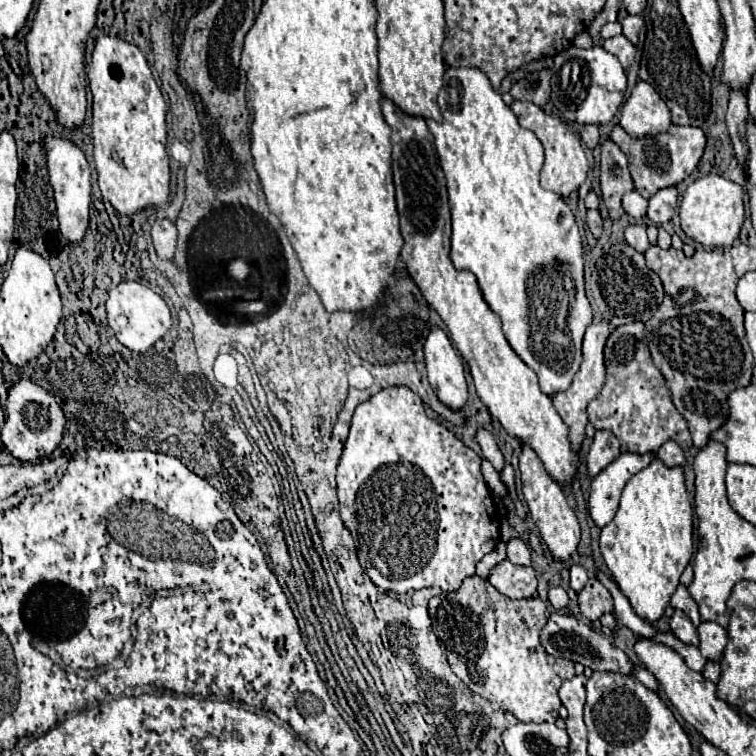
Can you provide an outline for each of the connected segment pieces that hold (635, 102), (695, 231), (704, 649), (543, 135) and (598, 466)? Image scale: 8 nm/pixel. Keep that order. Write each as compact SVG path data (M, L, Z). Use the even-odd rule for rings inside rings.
M638 81L622 107L620 125L630 137L658 135L670 127L670 111L652 85Z
M704 175L696 179L682 195L680 227L682 231L704 247L726 247L738 239L744 223L742 187L720 175Z
M702 621L698 627L698 633L700 633L700 647L698 649L700 649L702 657L712 659L712 661L720 661L726 639L728 639L726 629L714 621Z
M514 101L512 103L512 111L518 117L520 125L526 127L526 129L530 129L530 131L534 131L536 137L544 145L546 159L544 159L542 173L540 173L540 185L544 189L560 195L560 197L568 197L570 193L578 191L580 185L584 183L586 175L588 175L588 169L590 169L580 139L566 127L566 123L562 123L560 119L556 119L552 115L546 115L540 107L536 107L530 101Z
M596 431L594 441L590 445L588 459L586 459L590 477L596 477L602 469L606 469L606 465L610 465L610 461L614 461L614 457L620 457L618 439L610 431Z

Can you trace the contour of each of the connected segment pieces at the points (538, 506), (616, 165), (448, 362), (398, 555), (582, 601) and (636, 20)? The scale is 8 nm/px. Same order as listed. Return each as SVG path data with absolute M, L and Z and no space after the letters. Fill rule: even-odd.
M524 445L518 459L520 459L520 475L522 475L522 493L528 503L530 515L532 515L536 527L540 529L540 535L542 535L548 551L552 553L552 557L566 561L576 551L576 547L580 543L580 525L578 525L576 513L568 505L562 485L546 473L542 461L538 459L538 455L530 447Z
M608 139L602 145L600 187L602 187L602 199L608 207L610 217L618 219L624 213L624 209L620 205L622 195L632 191L634 183L628 173L628 159L612 139Z
M432 329L424 343L424 361L432 391L450 409L462 409L468 401L464 365L442 329Z
M404 385L386 387L378 395L370 397L366 403L360 403L356 407L356 413L352 417L352 427L350 427L348 439L344 443L344 453L340 457L338 473L336 473L338 499L340 499L340 515L342 515L342 521L344 521L346 529L354 537L354 545L356 545L360 565L362 565L362 569L366 569L368 577L372 579L372 583L378 589L394 591L394 593L410 593L410 591L418 591L418 589L424 589L424 587L438 587L446 593L454 593L454 589L460 589L460 585L466 577L476 575L476 563L484 555L494 551L494 547L500 541L500 513L496 509L496 503L494 503L490 491L488 491L488 485L484 481L480 463L482 463L482 459L472 449L468 449L446 427L438 425L436 421L432 421L426 415L422 399Z
M592 577L582 589L582 593L578 593L578 605L580 605L580 613L590 621L598 619L604 613L610 613L614 607L612 595L596 577Z
M628 15L620 21L620 25L622 25L622 33L636 45L638 43L638 31L642 29L644 19L640 15Z

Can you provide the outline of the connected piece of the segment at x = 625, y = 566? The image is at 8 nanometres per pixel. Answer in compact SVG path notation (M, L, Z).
M652 461L626 483L616 517L602 529L604 561L634 613L650 625L664 617L670 597L680 585L680 575L693 556L693 513L682 469L668 469L660 461Z

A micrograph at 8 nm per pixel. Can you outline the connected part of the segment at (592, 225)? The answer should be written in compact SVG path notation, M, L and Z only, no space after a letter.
M588 211L588 229L592 231L594 237L602 235L602 217L600 217L600 211Z

